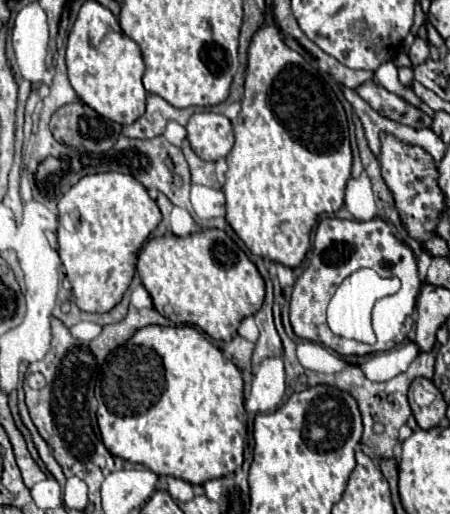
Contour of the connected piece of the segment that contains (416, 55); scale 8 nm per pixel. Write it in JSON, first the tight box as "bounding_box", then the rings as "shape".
{"bounding_box":[408,37,430,67],"shape":[[[416,37],[414,45],[410,47],[408,57],[410,57],[410,61],[412,61],[412,65],[414,65],[414,67],[418,67],[420,63],[428,61],[428,59],[430,59],[430,45],[428,45],[428,41],[424,41],[424,39]]]}

